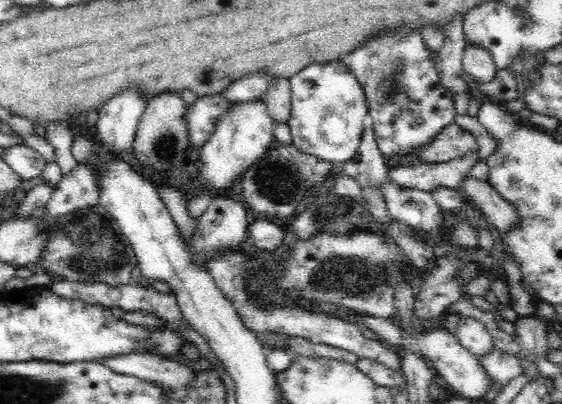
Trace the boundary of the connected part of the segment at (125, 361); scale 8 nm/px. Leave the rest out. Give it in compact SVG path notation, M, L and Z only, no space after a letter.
M132 353L100 358L103 366L109 367L115 374L141 378L152 382L163 382L172 388L190 385L193 371L180 363L161 359L151 353Z

